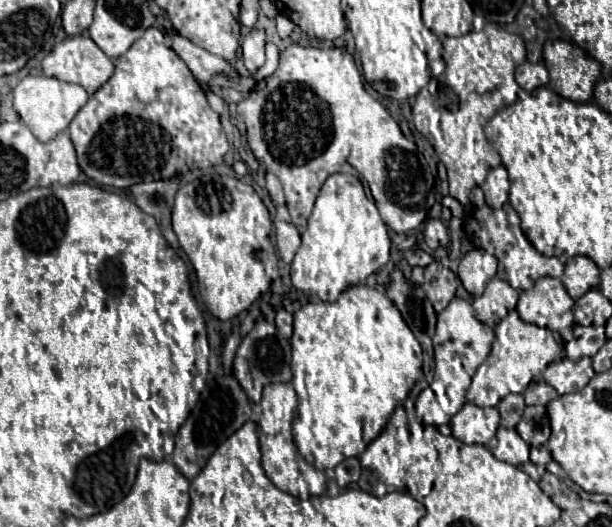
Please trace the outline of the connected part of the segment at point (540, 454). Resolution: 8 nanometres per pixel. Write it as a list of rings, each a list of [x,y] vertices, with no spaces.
[[[544,445],[542,447],[530,447],[530,460],[537,466],[541,477],[546,472],[546,463],[552,461],[552,455]]]

